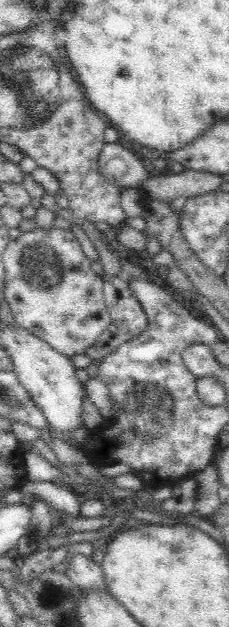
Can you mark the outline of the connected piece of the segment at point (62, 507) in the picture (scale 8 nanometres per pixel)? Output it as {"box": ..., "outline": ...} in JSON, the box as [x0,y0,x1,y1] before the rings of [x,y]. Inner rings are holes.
{"box":[22,481,81,515],"outline":[[[26,481],[22,489],[23,495],[29,495],[47,502],[53,511],[78,515],[81,498],[71,488],[59,486],[54,482]]]}

